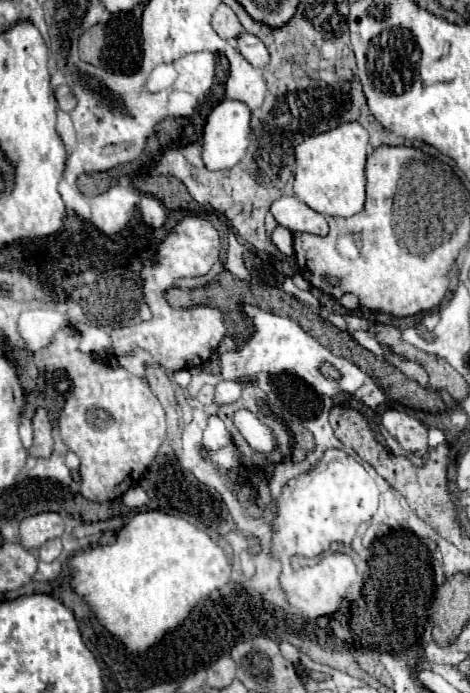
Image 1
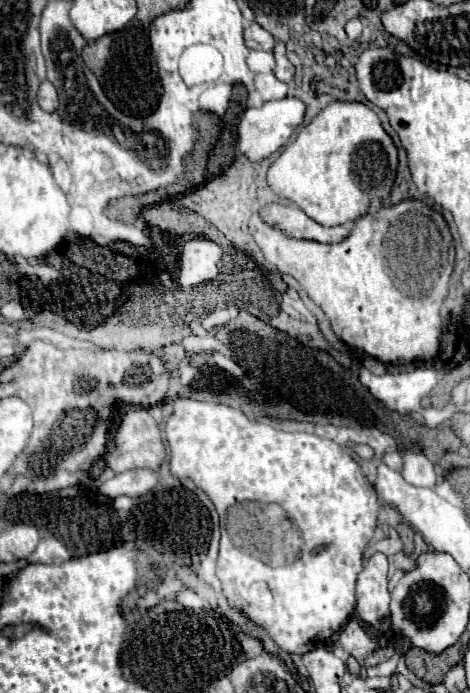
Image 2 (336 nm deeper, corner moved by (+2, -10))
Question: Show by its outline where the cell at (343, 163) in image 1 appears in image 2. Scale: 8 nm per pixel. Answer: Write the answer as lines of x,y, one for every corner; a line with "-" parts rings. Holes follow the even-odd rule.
332,102
318,112
298,136
288,142
268,170
268,186
282,198
298,204
306,216
322,226
338,226
360,218
372,202
388,200
398,166
398,152
392,138
384,132
380,118
360,102

